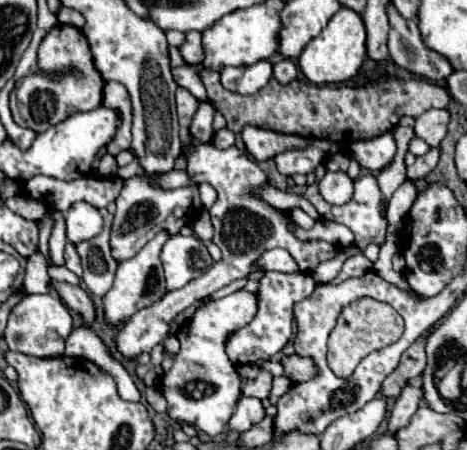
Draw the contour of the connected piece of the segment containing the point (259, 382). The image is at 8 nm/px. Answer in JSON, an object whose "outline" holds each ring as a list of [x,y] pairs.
{"outline":[[[261,371],[255,379],[249,379],[243,385],[243,395],[257,397],[261,401],[269,397],[269,391],[271,391],[271,373],[267,373],[267,371]]]}

